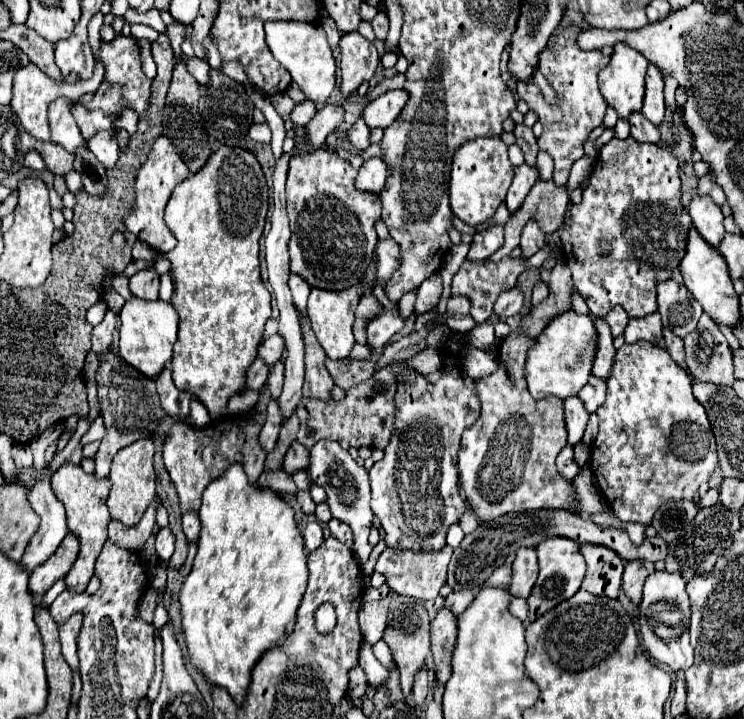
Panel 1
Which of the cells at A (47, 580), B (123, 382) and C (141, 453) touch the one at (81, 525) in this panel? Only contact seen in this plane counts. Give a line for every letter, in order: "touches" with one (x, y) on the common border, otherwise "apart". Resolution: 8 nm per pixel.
A: touches (77, 555)
B: touches (99, 478)
C: touches (107, 497)

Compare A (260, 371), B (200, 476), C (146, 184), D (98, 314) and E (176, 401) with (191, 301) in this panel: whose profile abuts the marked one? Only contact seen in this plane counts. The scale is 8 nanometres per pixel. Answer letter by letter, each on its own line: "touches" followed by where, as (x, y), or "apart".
A: touches (246, 371)
B: touches (221, 418)
C: touches (164, 219)
D: apart
E: touches (176, 385)

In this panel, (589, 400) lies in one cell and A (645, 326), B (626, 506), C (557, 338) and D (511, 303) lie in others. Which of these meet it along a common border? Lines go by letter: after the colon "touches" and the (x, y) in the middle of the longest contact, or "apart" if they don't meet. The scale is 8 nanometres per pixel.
A: apart
B: touches (605, 397)
C: touches (583, 385)
D: apart

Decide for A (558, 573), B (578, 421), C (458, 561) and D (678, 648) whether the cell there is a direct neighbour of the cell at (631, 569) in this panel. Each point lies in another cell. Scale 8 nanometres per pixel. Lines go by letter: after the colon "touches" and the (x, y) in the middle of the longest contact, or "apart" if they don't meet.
A: apart
B: apart
C: touches (635, 559)
D: touches (642, 589)

